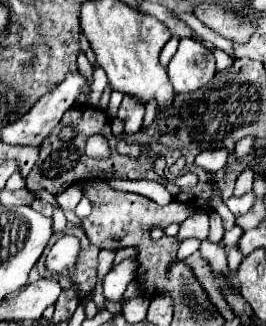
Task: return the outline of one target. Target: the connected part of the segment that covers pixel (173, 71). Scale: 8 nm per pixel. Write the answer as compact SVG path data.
M180 39L176 55L170 59L168 65L168 79L178 93L190 93L206 85L214 73L214 57L208 47L204 47L196 39Z

